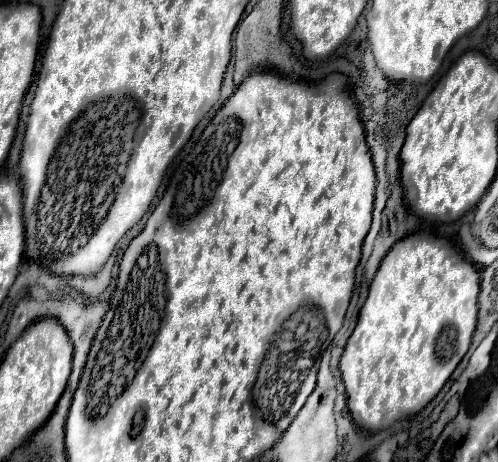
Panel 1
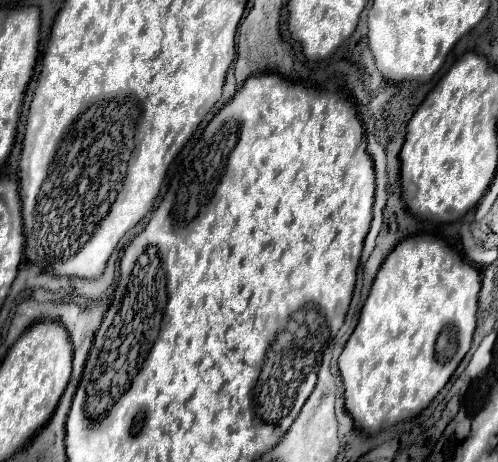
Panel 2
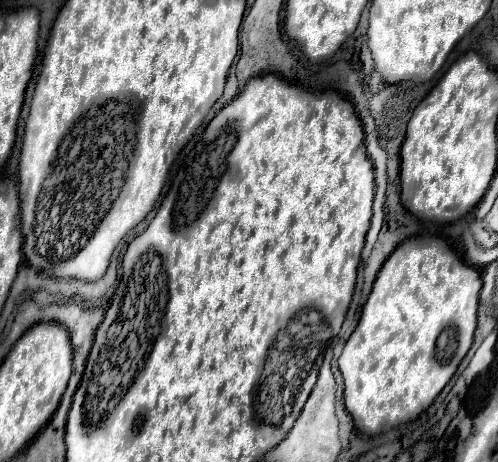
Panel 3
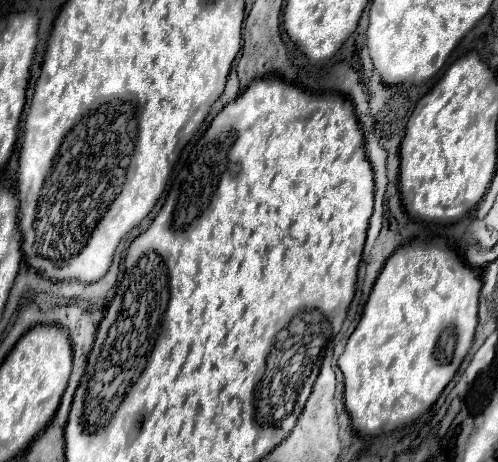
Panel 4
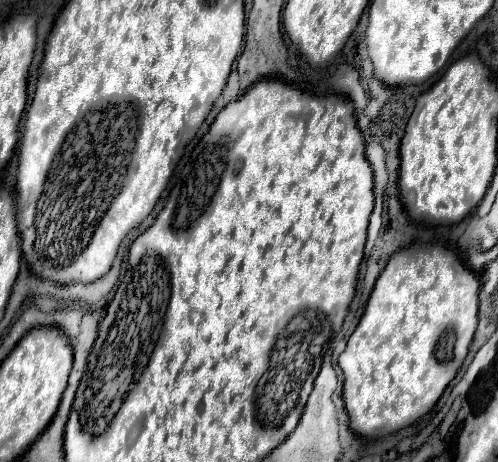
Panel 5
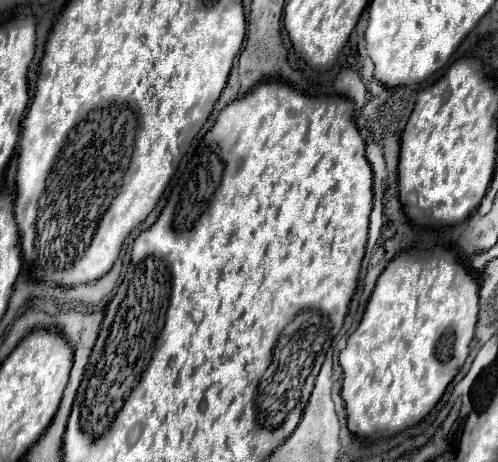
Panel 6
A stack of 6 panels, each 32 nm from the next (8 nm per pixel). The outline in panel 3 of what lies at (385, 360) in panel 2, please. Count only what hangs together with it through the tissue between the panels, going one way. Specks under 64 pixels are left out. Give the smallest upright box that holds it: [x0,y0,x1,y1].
[338,238,482,436]

